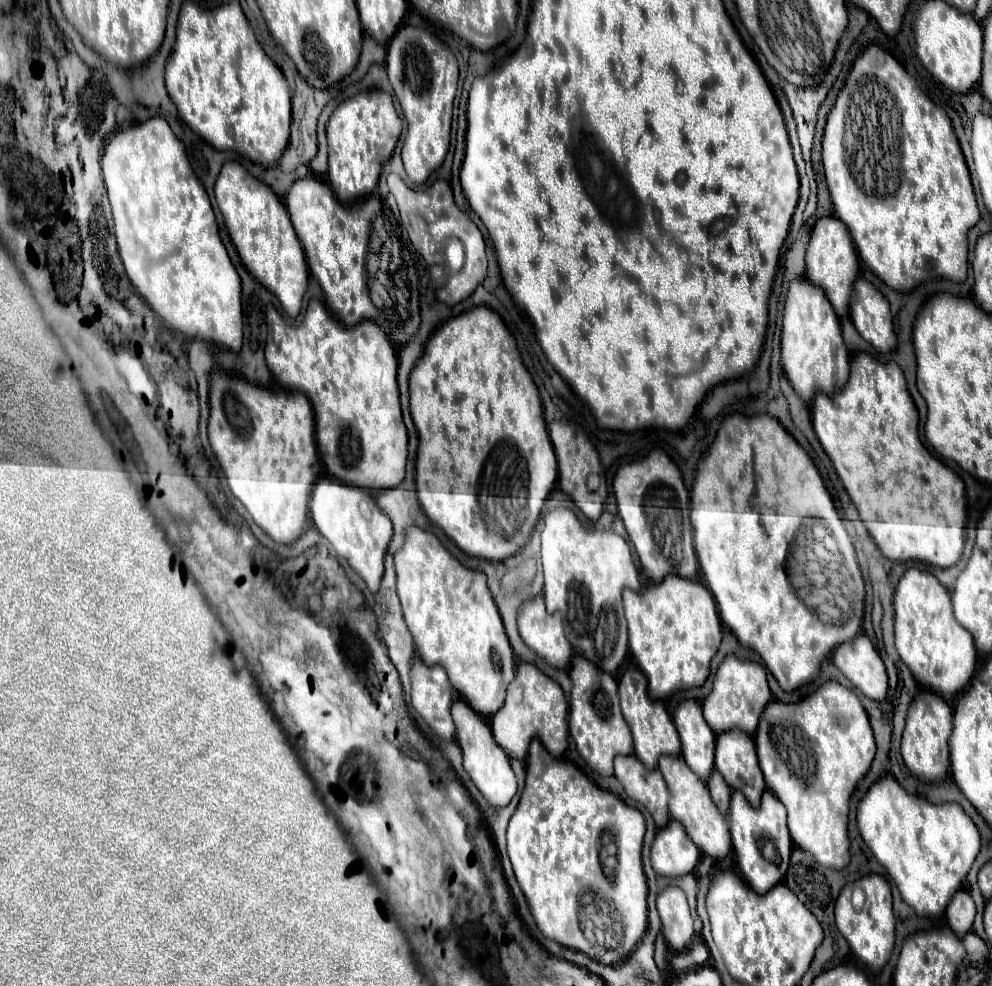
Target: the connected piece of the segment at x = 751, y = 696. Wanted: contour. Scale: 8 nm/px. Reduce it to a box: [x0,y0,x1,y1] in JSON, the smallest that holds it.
[703,655,771,735]

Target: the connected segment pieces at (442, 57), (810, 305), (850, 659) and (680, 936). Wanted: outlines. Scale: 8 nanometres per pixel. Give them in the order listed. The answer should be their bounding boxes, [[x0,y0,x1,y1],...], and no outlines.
[[387,25,459,185],[781,277,849,403],[833,635,887,701],[657,887,695,951]]

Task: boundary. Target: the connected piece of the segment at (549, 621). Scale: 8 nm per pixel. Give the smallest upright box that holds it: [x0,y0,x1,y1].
[517,595,573,669]

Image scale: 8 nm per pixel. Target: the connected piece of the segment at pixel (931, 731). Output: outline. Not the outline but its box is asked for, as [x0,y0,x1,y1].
[901,689,953,783]

